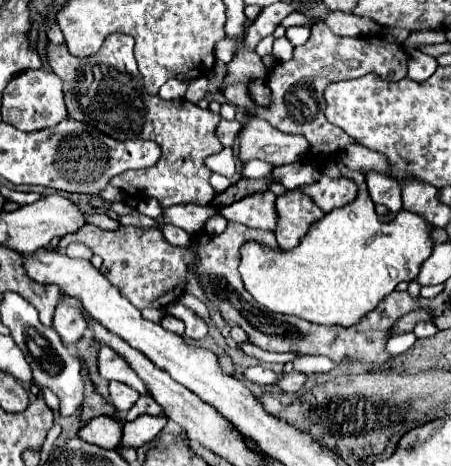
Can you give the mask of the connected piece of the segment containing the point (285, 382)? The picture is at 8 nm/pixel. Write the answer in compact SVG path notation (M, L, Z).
M292 371L292 373L284 375L282 379L278 379L278 381L274 383L274 387L280 389L282 393L296 393L296 391L300 391L300 389L304 387L304 381L306 381L306 377L304 377L302 373Z

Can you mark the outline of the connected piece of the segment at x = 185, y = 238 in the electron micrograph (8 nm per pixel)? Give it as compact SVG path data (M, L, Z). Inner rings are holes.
M164 225L164 227L160 227L160 233L172 245L180 245L180 247L188 247L190 245L190 235L180 227Z

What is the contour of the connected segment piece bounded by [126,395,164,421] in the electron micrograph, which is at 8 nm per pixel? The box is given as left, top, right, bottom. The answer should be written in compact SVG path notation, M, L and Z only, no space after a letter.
M146 395L146 397L140 397L140 399L134 403L134 407L132 407L132 409L128 411L128 415L126 415L126 421L134 421L136 417L140 417L140 415L144 415L144 413L148 413L148 415L162 415L162 411L164 411L164 409L160 409L160 403L156 403L154 397Z

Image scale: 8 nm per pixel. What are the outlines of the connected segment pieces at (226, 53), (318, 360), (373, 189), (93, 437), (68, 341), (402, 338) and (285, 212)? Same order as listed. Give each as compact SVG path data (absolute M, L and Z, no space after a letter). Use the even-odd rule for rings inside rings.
M222 39L222 41L216 43L216 59L228 63L228 61L232 61L232 53L234 53L234 43L232 43L232 39L230 39L230 41L228 41L228 39Z
M303 355L294 360L294 368L307 377L317 372L328 372L335 366L336 364L325 356Z
M369 173L366 175L366 183L369 196L372 197L374 203L386 205L390 209L390 213L398 213L402 209L402 201L400 201L400 183L392 181L390 177Z
M100 415L88 421L86 429L78 433L88 443L100 445L102 449L116 449L122 441L122 423L116 417Z
M62 295L56 313L54 313L54 321L52 321L54 331L60 335L62 343L66 347L78 343L86 331L86 321L84 321L84 309L80 305L80 301Z
M404 333L404 335L396 335L396 337L392 337L392 339L388 341L386 349L388 349L388 353L392 353L392 355L396 357L396 355L404 353L406 349L410 349L410 347L414 345L414 341L416 341L414 333Z
M298 189L288 191L286 195L276 199L276 211L278 211L278 229L276 239L280 249L294 249L300 239L304 239L304 233L324 217L320 207L312 203L312 199Z

